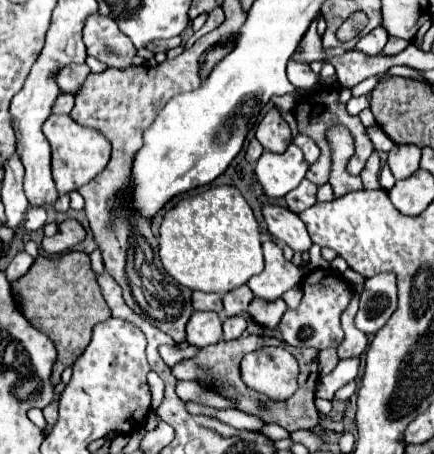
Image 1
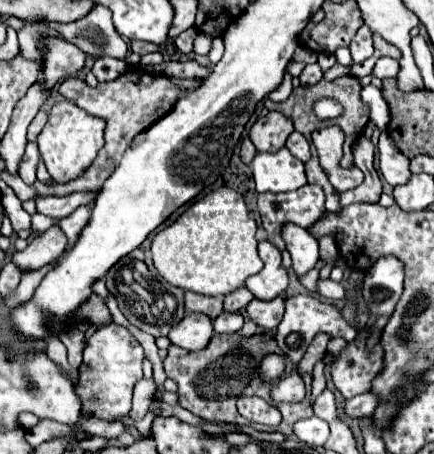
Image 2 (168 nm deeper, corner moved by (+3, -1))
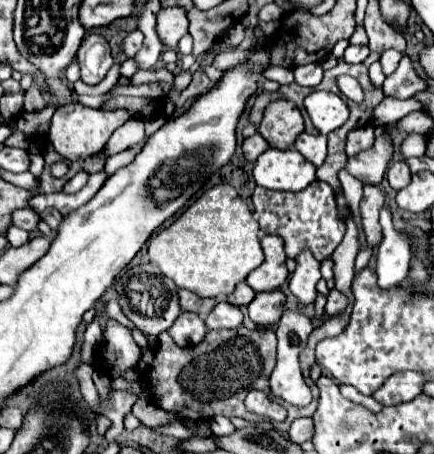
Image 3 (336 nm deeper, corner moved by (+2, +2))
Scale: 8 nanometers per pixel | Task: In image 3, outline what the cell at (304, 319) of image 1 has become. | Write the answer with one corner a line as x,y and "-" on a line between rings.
285,312
275,330
279,346
277,346
277,366
271,374
271,390
277,398
281,398
293,406
307,406
311,402
311,392
303,380
301,368
299,368
299,358
297,358
299,352
305,348
311,330
313,330
313,322
307,316
303,316
301,312

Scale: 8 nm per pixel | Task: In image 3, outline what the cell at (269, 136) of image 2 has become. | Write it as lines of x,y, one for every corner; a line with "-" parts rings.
275,100
265,108
259,134
269,142
269,146
287,150
295,144
301,132
303,116
291,100

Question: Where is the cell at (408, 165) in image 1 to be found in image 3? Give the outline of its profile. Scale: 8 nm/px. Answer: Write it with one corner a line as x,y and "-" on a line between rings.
391,162
389,170
387,170
387,180
391,184
391,188
401,190
411,182
411,172
407,168
405,162

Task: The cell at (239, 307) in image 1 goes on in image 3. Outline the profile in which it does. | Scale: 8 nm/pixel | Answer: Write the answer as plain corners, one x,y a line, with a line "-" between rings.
239,282
235,292
231,292
227,296
227,300
233,304
233,306
247,306
251,300
255,298
255,292
251,290
251,286
247,286
245,282

